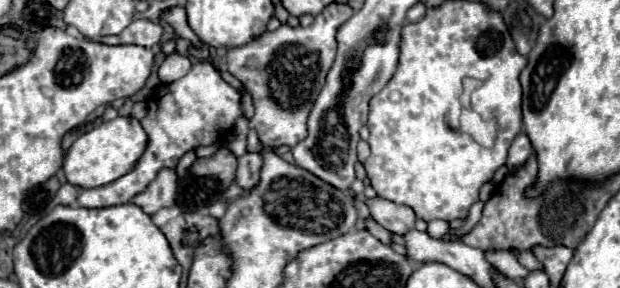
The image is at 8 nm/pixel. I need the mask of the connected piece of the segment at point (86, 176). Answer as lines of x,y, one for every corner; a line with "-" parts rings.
118,116
110,122
104,122
98,128
82,134
66,152
64,156
66,180
80,188
96,188
110,184
132,170
136,160
144,154
146,144
148,144
148,136
136,118

